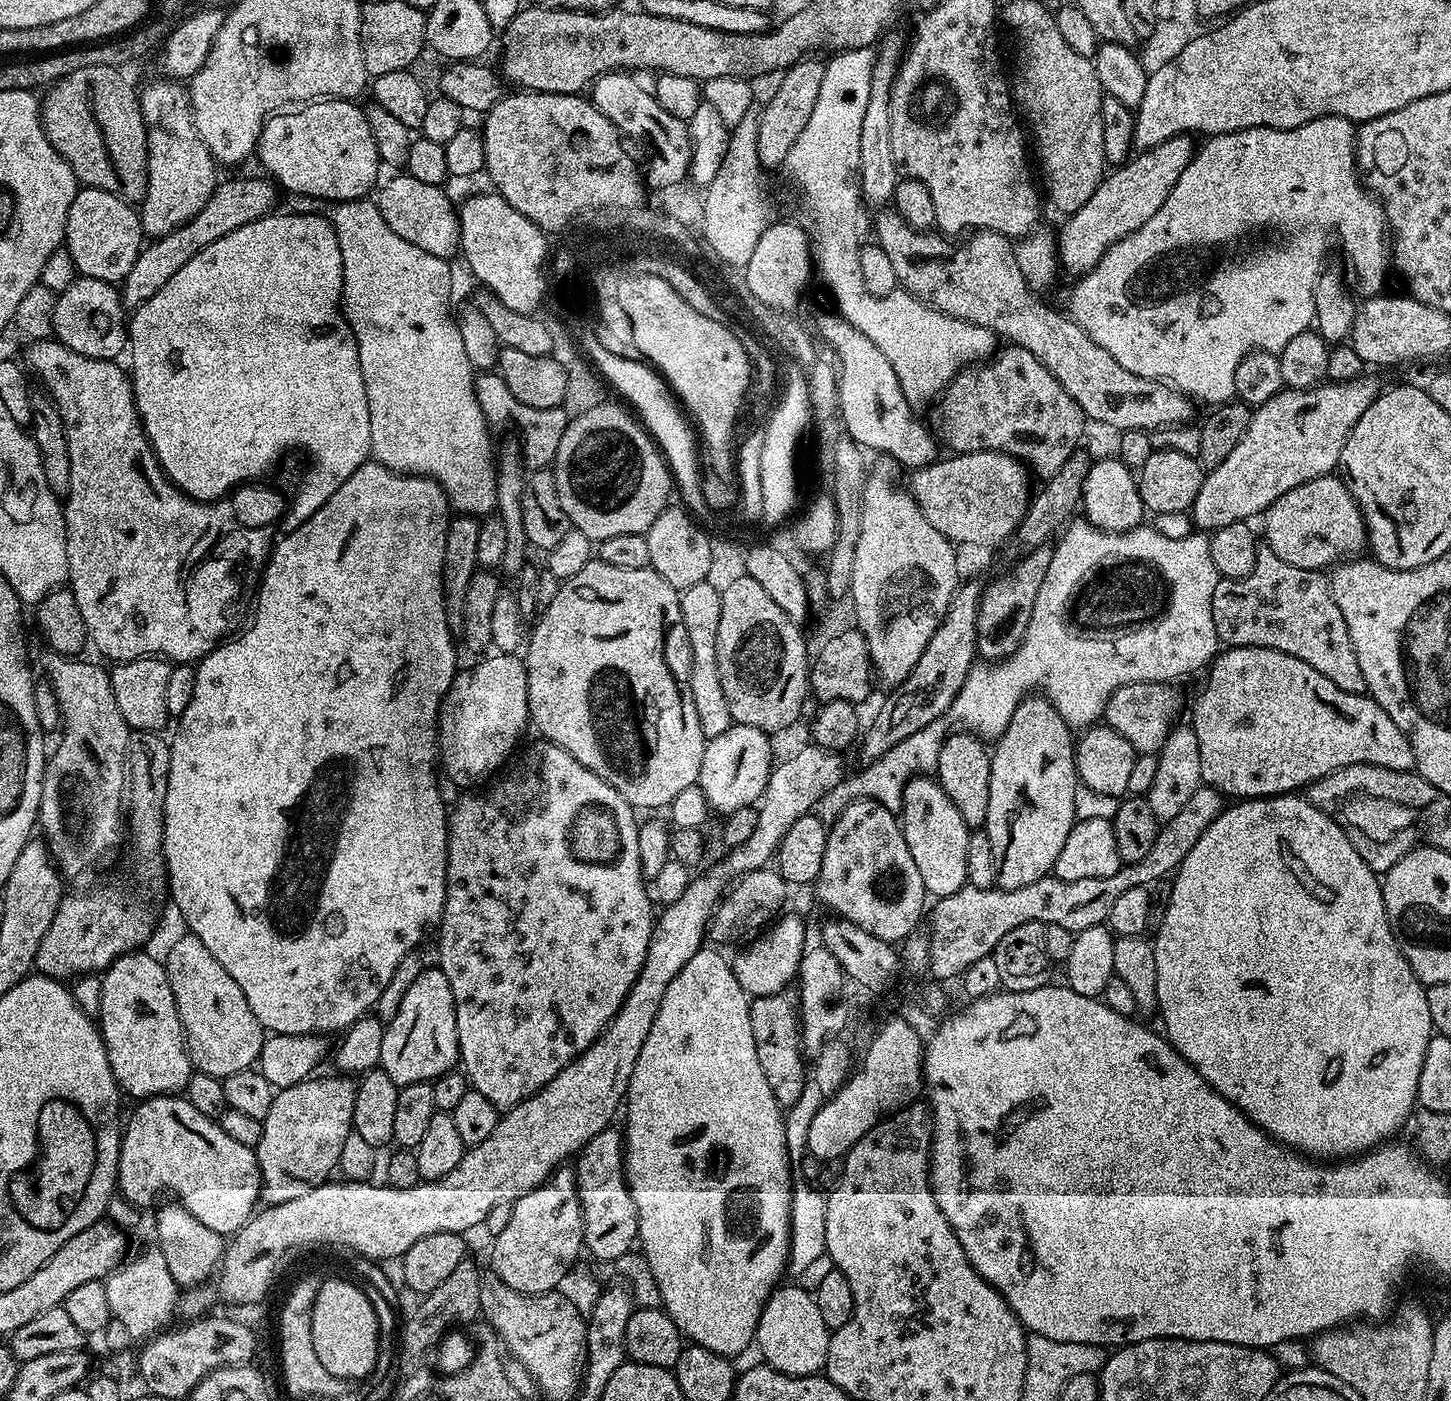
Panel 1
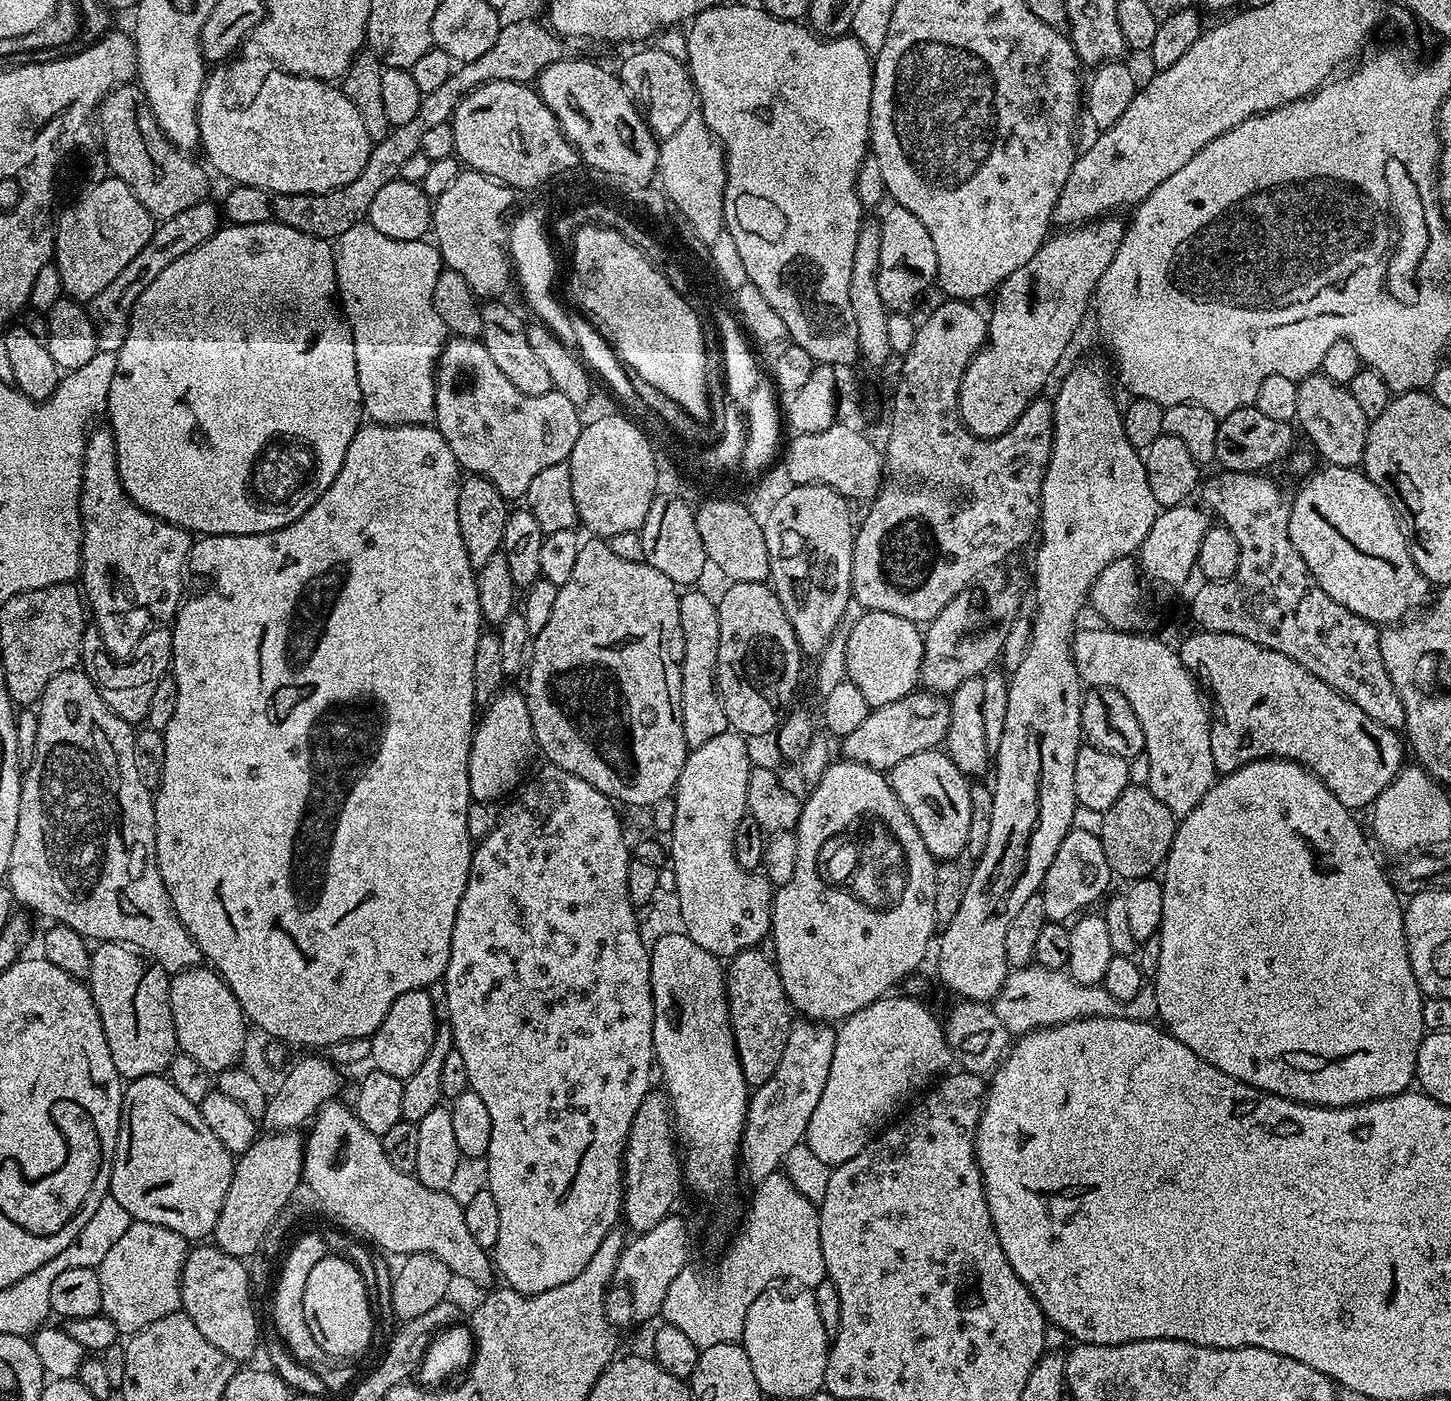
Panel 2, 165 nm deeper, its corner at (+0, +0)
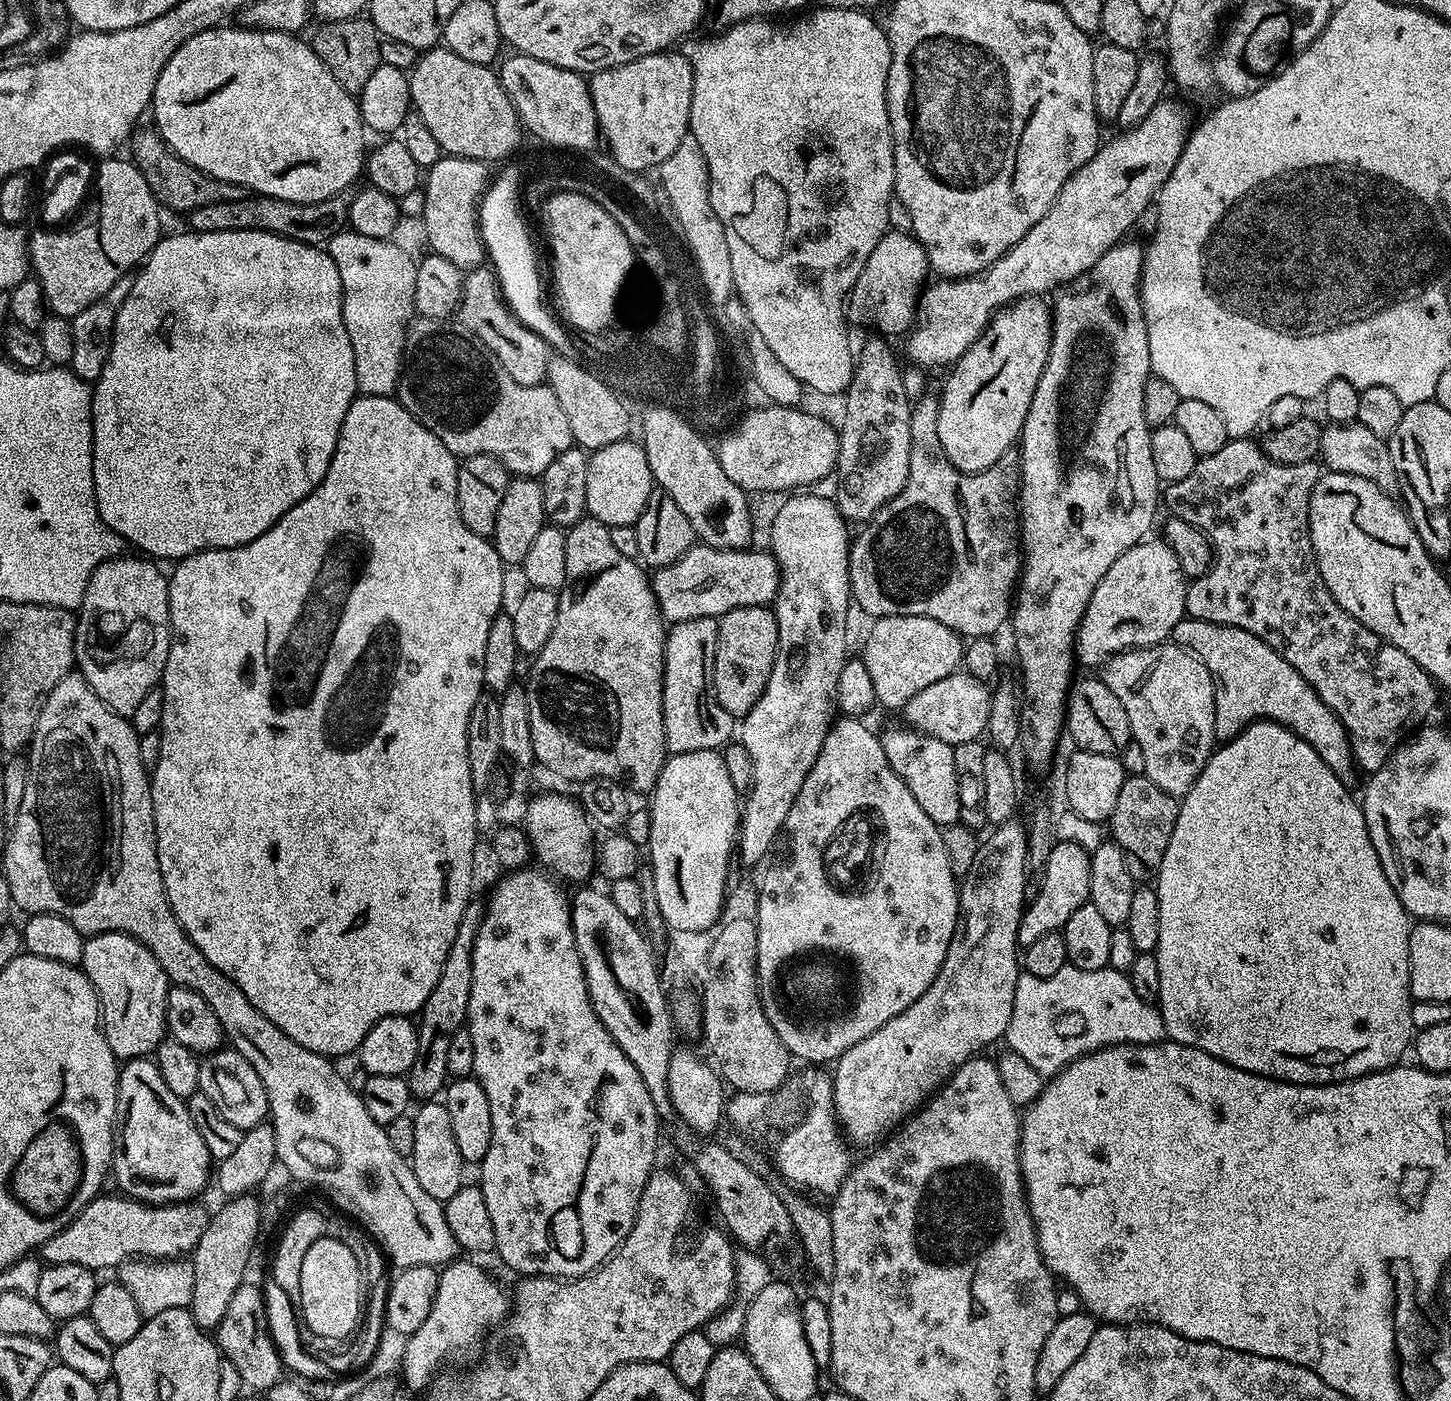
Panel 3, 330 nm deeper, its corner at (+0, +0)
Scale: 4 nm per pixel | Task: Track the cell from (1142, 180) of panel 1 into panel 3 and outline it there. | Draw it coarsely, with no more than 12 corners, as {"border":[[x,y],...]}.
{"border":[[1035,296],[951,365],[936,433],[958,471],[1019,441],[1050,354]]}

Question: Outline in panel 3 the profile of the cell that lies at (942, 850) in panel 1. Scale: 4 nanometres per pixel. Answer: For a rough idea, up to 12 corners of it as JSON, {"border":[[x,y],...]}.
{"border":[[879,733],[886,762],[941,826],[960,819],[953,745]]}

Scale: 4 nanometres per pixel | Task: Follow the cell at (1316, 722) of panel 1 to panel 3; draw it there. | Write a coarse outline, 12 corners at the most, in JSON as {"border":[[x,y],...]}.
{"border":[[1234,626],[1170,640],[1210,670],[1217,741],[1272,720],[1358,776],[1348,732],[1306,678]]}

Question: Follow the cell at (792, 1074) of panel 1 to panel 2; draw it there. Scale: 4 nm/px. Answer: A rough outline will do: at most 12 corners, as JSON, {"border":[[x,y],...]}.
{"border":[[773,957],[726,964],[732,1033],[746,1082],[778,1070],[794,1009]]}

